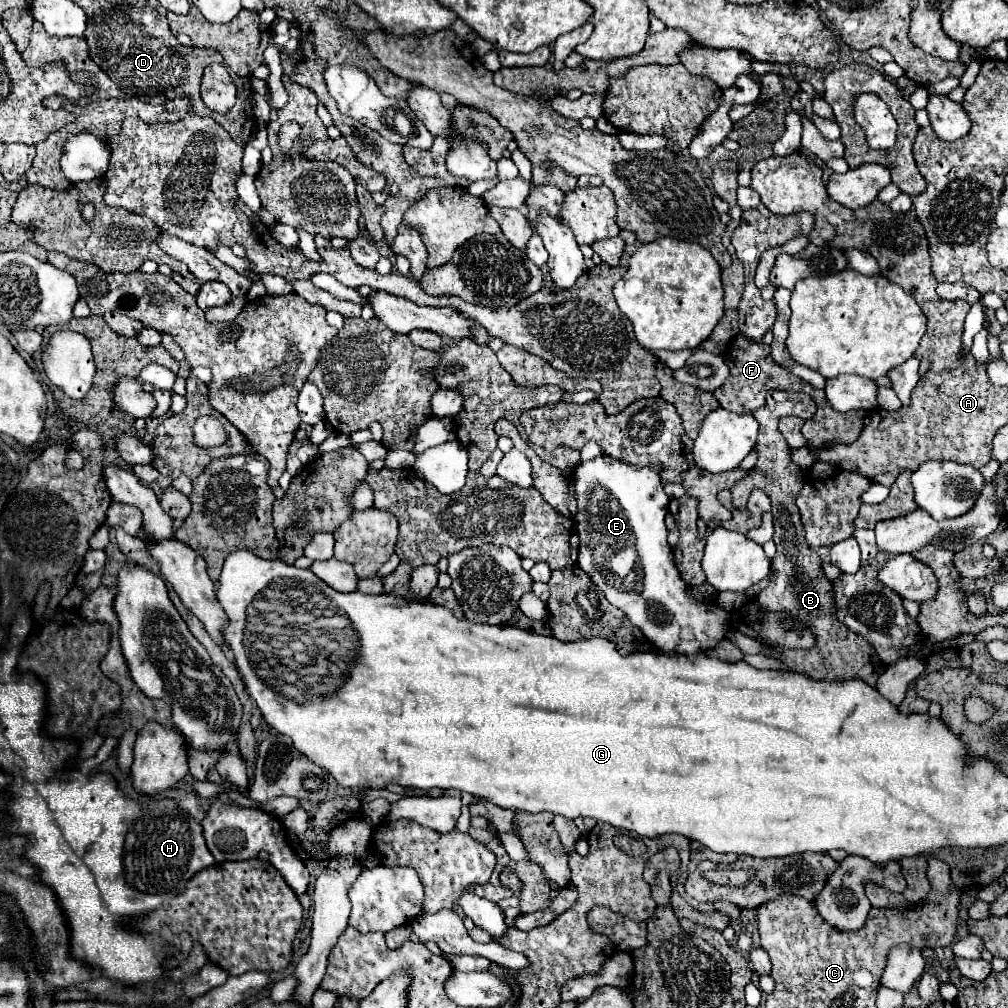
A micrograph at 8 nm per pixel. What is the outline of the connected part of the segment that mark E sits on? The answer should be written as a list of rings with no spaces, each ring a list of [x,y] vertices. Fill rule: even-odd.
[[[600,455],[594,461],[580,463],[574,469],[578,513],[574,517],[576,531],[580,535],[578,565],[582,571],[604,591],[606,599],[616,605],[632,625],[640,627],[648,641],[662,653],[696,655],[714,649],[730,629],[728,611],[700,603],[692,597],[690,587],[682,581],[682,575],[674,563],[672,549],[666,541],[668,529],[664,517],[668,513],[668,497],[660,483],[660,467],[636,467],[608,455]]]

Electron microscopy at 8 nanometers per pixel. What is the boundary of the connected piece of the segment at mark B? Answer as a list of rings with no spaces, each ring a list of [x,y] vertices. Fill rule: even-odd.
[[[770,389],[768,395],[766,395],[766,405],[762,409],[756,409],[752,411],[752,415],[756,417],[756,421],[760,423],[760,433],[758,433],[758,441],[756,441],[756,449],[758,449],[758,463],[756,463],[756,469],[754,471],[772,471],[772,475],[750,475],[748,479],[742,479],[740,483],[736,483],[732,487],[732,499],[734,499],[734,505],[744,505],[746,503],[746,497],[750,497],[752,489],[762,489],[770,499],[772,499],[772,513],[774,513],[774,537],[772,541],[776,543],[776,557],[772,559],[772,573],[770,573],[770,583],[764,591],[760,591],[760,595],[756,597],[758,601],[758,607],[760,611],[768,611],[768,613],[786,613],[786,615],[792,615],[794,623],[804,623],[812,635],[816,637],[816,643],[812,649],[788,649],[788,647],[778,647],[778,645],[770,645],[770,643],[764,643],[764,655],[768,657],[774,657],[778,661],[782,661],[790,671],[800,671],[800,673],[806,673],[810,677],[818,677],[818,679],[846,679],[846,677],[856,677],[856,679],[862,679],[862,681],[868,681],[870,685],[874,685],[882,673],[882,663],[878,665],[876,663],[876,653],[872,649],[872,645],[848,631],[848,627],[844,627],[838,617],[836,617],[836,603],[834,603],[834,591],[832,591],[832,581],[824,575],[822,571],[822,557],[812,551],[804,539],[804,529],[802,529],[802,523],[800,523],[800,515],[798,515],[798,507],[796,507],[796,497],[798,497],[798,491],[802,487],[802,479],[800,475],[796,475],[796,471],[800,471],[800,467],[796,467],[792,461],[790,461],[790,449],[786,445],[786,439],[782,437],[782,433],[778,431],[778,419],[784,416],[796,416],[804,420],[811,419],[816,413],[816,403],[814,399],[808,395],[808,393],[802,393],[802,391],[778,391],[778,389]]]

